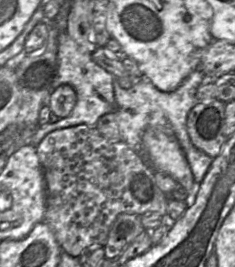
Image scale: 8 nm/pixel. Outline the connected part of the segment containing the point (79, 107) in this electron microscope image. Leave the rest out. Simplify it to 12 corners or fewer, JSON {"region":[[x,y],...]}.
{"region":[[66,31],[58,36],[52,89],[70,85],[77,102],[69,116],[38,127],[48,133],[95,126],[115,111],[114,76],[96,64]]}

